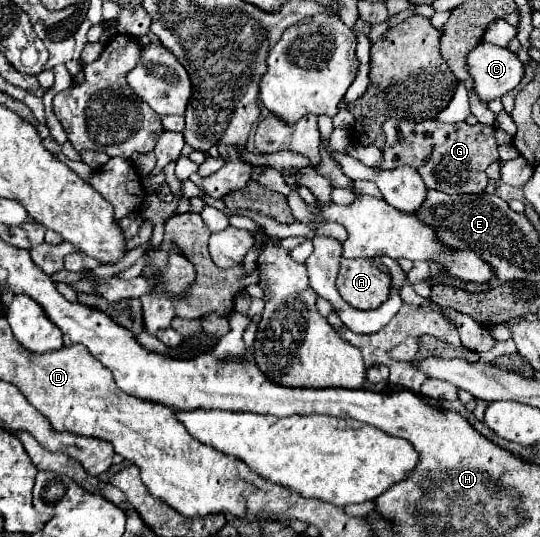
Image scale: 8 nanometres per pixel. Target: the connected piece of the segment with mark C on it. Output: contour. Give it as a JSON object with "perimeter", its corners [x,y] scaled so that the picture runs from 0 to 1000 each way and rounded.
{"perimeter":[[[889,78],[867,101],[867,134],[878,145],[878,171],[893,190],[930,182],[970,145],[970,119],[959,101],[904,78]]]}

